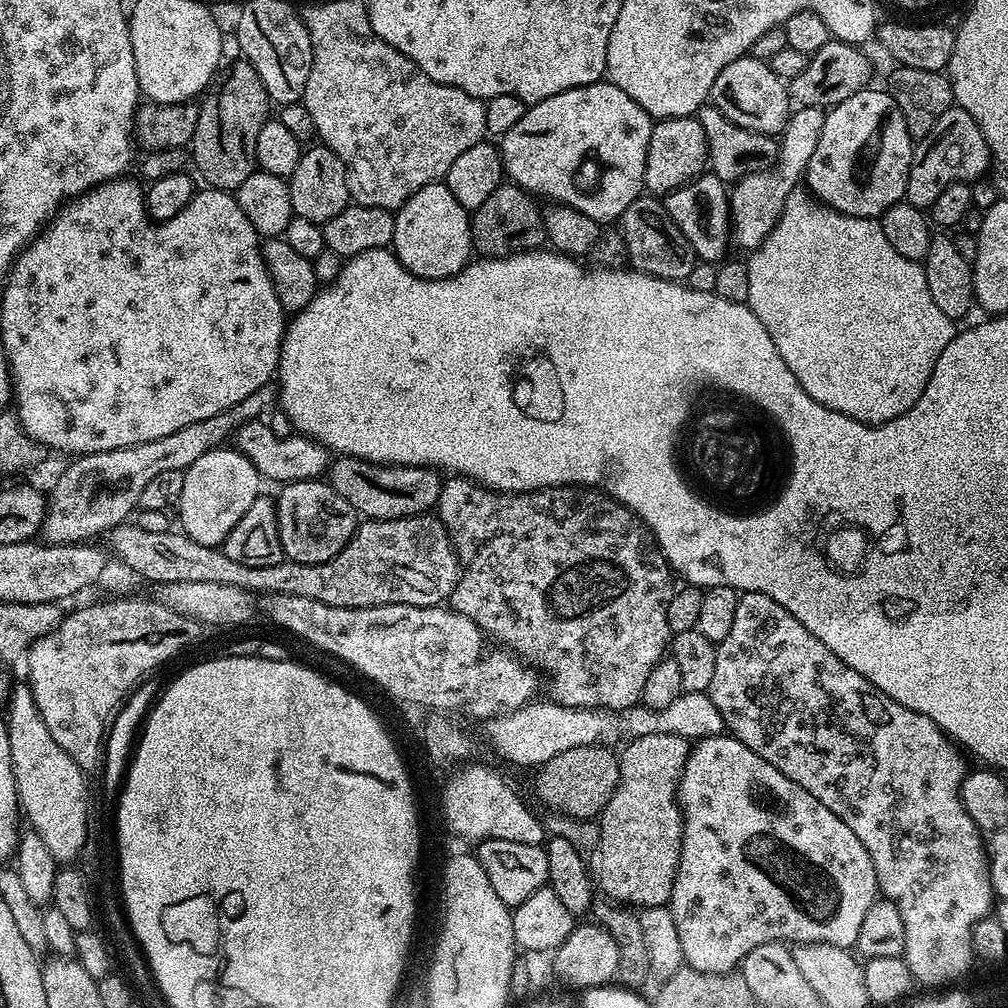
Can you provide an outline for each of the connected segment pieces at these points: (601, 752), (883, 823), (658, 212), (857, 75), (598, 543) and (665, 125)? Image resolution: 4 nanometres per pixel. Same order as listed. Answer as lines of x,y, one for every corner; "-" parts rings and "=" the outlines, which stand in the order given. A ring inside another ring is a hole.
574,746
574,750
566,750
539,765
536,774
536,788
545,806
553,808
553,813
572,816
575,820
590,820
599,817
606,802
610,802
618,786
620,761
617,753
608,746
=
746,592
741,595
738,602
738,610
734,614
734,627
730,629
730,634
716,647
716,661
714,662
714,678
710,681
707,690
709,698
718,708
719,714
724,719
725,729
736,739
740,740
754,754
766,758
770,766
774,766
786,778
790,778
802,790
814,794
826,810
838,814
850,830
854,830
854,835
858,837
858,842
866,846
866,854
870,854
870,862
874,862
874,874
876,875
876,887
879,895
883,899
892,901
898,906
898,914
902,914
902,926
904,927
904,954
902,959
910,970
913,981
920,984
944,984
947,980
959,981
962,976
968,974
972,960
974,961
974,949
972,946
972,932
976,925
982,920
989,919
990,913
994,908
994,893
992,890
992,879
988,877
988,854
986,851
986,840
982,835
982,829
976,825
974,818
966,814
964,803
960,801
960,787
966,775
964,768
965,753
950,739
950,737
939,728
926,714
918,714
882,694
867,680
858,670
850,670
830,646
822,646
790,610
778,606
774,598
766,594
757,592
=
642,194
618,217
618,231
624,237
628,251
627,263
637,272
645,272
663,280
687,281
698,257
690,242
674,226
663,203
655,195
=
829,38
822,50
812,53
806,70
802,70
798,78
787,81
791,99
802,108
827,110
846,102
850,94
858,94
863,88
869,87
873,83
872,64
863,50
863,47
=
453,475
440,485
440,497
434,509
452,538
462,571
458,586
453,590
450,604
455,611
470,618
484,635
497,645
511,648
517,656
535,662
552,675
552,696
555,703
566,708
609,708
611,712
637,707
641,703
646,677
659,660
665,659
670,648
670,633
666,622
666,606
674,591
674,573
668,567
668,559
660,551
652,531
637,518
625,504
613,500
607,492
587,486
540,488
537,492
496,492
493,488
469,480
466,476
=
695,115
670,117
656,120
650,134
650,146
646,150
646,170
644,171
644,188
649,193
663,198
668,193
696,179
705,171
708,164
708,143
706,130
702,130

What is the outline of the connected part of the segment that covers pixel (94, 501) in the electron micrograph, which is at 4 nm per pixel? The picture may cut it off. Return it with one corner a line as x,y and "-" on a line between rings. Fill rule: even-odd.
266,383
254,390
250,398
242,398
242,402
238,402
230,410
214,414
214,418
206,418
202,422
190,422
190,426
182,426
182,430
166,434
166,438
154,438
154,442
142,442
118,450
75,457
71,461
73,464
57,478
52,496
50,492
47,497
43,539
50,544
78,544
95,541
95,536
103,537
113,528
125,523
137,511
142,489
158,474
163,474
166,470
183,472
185,468
198,462
202,454
221,447
227,441
224,439
227,436
229,439
241,426
261,419
277,400
277,389
271,383

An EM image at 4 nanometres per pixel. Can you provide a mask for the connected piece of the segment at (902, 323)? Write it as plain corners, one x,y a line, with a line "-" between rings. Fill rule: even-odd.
800,186
796,187
792,193
796,195
796,200
786,198
786,206
782,210
774,230
770,230
767,238
749,255
752,257
747,257
746,263
750,274
750,298
747,305
758,318
758,322
762,322
762,326
766,326
766,334
770,334
782,362
786,362
786,366
790,366
790,370
794,374
794,378
798,378
802,390
806,390
806,394
810,394
810,398
814,402
818,402
830,410
838,410
863,424
875,426
890,422
894,418
906,414
910,410
910,406
914,406
914,402
918,402
918,398
922,398
922,394
926,390
926,382
930,382
934,362
938,362
938,354
942,354
942,350
946,350
946,346
950,346
950,342
956,337
957,325
950,318
946,318
946,314
942,314
942,310
938,310
937,304
934,303
934,298
930,295
930,286
926,286
923,263
910,258
902,258
902,254
898,254
898,250
894,250
894,246
890,246
890,241
887,240
879,219
867,220
827,208
811,192

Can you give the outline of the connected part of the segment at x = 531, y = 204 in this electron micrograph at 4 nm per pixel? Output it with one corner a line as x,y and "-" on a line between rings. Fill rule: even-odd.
501,182
482,202
482,206
474,209
470,216
472,225
472,247
481,257
513,256
516,252
536,250
545,243
544,213
538,206
537,197
524,188
511,182

